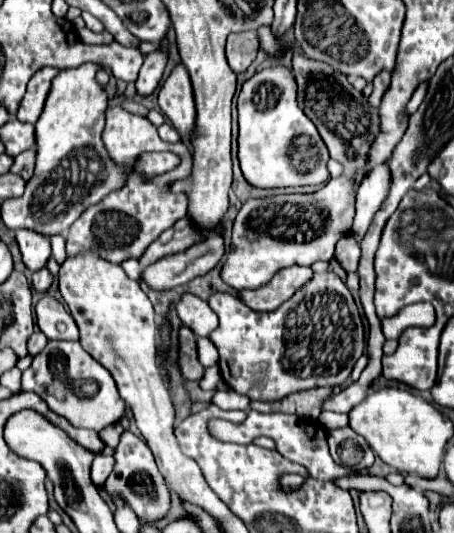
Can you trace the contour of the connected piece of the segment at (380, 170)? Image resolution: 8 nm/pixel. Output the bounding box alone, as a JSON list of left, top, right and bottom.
[350,163,390,243]

